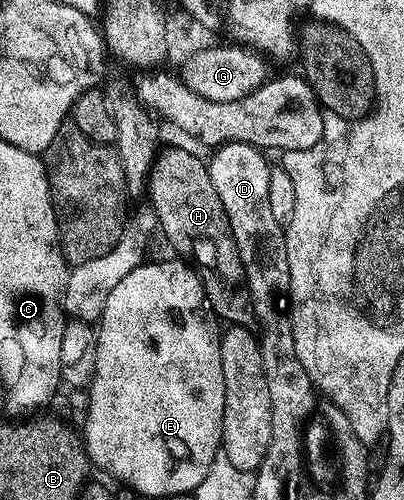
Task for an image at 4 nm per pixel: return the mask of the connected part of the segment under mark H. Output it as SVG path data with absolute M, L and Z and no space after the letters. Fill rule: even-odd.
M187 150L162 153L149 180L150 194L149 206L155 211L158 229L161 234L163 230L168 244L179 253L176 255L199 275L210 313L224 318L224 323L232 326L254 327L255 313L247 287L249 279L245 276L221 198L207 172L207 162Z

